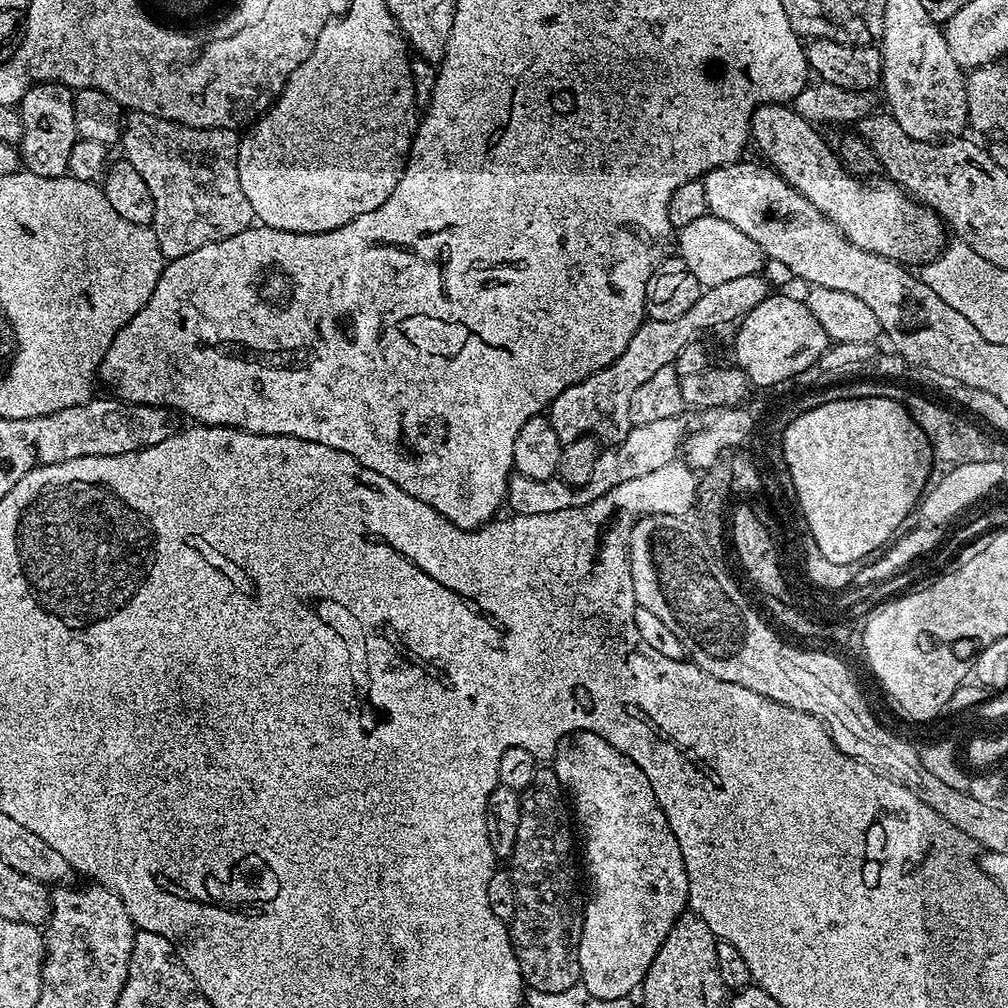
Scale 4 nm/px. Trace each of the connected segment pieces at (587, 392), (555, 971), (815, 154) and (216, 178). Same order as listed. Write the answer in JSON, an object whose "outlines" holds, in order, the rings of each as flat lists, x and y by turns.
{"outlines":[[[763,275,734,278,734,282,722,282,713,288,704,288,698,302,686,310,686,314,678,314,673,320,650,320,644,323,630,338,630,346,622,350,622,354,610,366,598,370,590,378,562,390,558,398,546,409,548,421,554,426,554,434,558,434,561,445,574,442,583,436,595,436,604,446,621,444,633,428,632,399,638,386,644,385,662,366,675,365,678,354,686,345,695,341,711,324,732,324,743,320,758,302,770,295,770,288]],[[544,766,539,769,532,783,525,792,520,793,520,817,518,818,518,838,514,842,514,850,510,857,510,875,514,882,514,894,516,895,516,909,514,910,514,918,510,921,508,930,508,937,512,940,512,949,518,958,518,966,520,973,524,979,525,985,533,992,564,992,568,988,577,987,580,984,580,967,576,961,578,954,578,946,582,938,582,930,584,929,584,906,585,901,580,900,580,892,576,889,576,864,578,868,578,860,572,857,572,836,574,840,574,820,570,815,570,804,566,799,564,787,558,782,556,773,552,771,551,767]],[[763,104,752,115,751,143,765,156,767,167,777,172,795,192,802,194,837,230,854,246,878,254,882,258,896,260,905,266,923,266,935,259,946,245,946,225,935,212,912,199,903,188,891,182,874,184,856,179,844,169,837,149,828,145,819,136,809,120,797,114,795,107,788,104]],[[129,111,124,117,124,130,120,133,119,143,124,144,123,159,130,162,130,166,134,166,134,170,138,170,138,174,142,174,143,180,146,181,146,187,150,189,150,194,154,198,154,218,151,227,156,229,156,237,158,238,158,246,162,250,165,261,177,260,186,254,190,254,190,250,198,250,198,246,206,246,210,242,218,242,226,238,234,238,234,234,242,234,242,230,253,227,256,215,250,206,250,202,246,202,246,194,242,194,242,186,238,178,238,150,240,149,241,133,235,128,191,128,185,124,179,124,173,120,166,118,158,118,151,116,145,112]]]}

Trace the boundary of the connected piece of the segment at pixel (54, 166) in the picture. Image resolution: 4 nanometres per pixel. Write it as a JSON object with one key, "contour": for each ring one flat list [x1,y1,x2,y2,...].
{"contour":[[55,80,35,84,20,100,18,111,22,118,22,138,18,151,23,167,42,178,58,178,68,175,70,149,77,140,74,126,74,92]]}

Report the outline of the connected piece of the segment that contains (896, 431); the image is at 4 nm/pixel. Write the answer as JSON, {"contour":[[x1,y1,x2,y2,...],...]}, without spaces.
{"contour":[[876,396,846,398,840,406,817,408,815,414,799,415,797,420,797,424,792,424,783,445,785,464,793,479,793,486,799,491,804,512,808,512,808,524,812,524,812,532,816,532,816,540,820,540,820,548,824,548,824,556,828,556,828,560,856,560,860,552,868,552,868,548,876,548,876,544,887,545,901,531,900,523,914,512,930,484,928,475,931,474,932,468,934,469,934,457,926,434,922,434,922,426,918,426,918,422,910,418,907,407,901,401]]}

